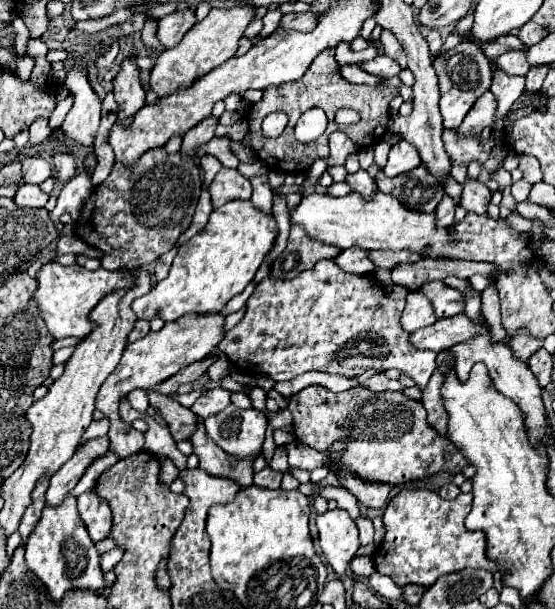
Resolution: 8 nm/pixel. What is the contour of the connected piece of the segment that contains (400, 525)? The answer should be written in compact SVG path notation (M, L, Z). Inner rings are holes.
M404 489L404 491L400 491L388 503L388 507L384 511L384 517L382 517L384 527L386 527L386 537L374 551L376 569L384 575L390 575L392 581L400 587L408 585L408 583L430 587L442 575L462 571L462 569L474 569L474 567L496 573L498 571L496 563L488 561L488 557L484 553L484 547L486 547L484 535L468 533L466 527L464 527L464 519L468 517L470 511L472 511L472 493L460 493L456 499L446 501L438 493L426 491L426 489Z

